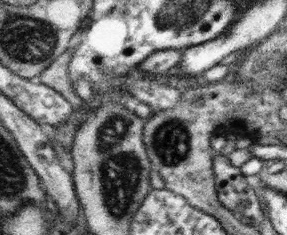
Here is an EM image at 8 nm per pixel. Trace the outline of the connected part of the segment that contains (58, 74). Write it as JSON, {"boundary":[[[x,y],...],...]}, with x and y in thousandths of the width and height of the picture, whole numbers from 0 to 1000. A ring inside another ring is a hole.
{"boundary":[[[254,196],[209,230],[143,315],[118,323],[122,353],[143,353],[209,391],[258,460],[286,455],[289,426],[261,391],[240,349],[237,272],[254,221]]]}

